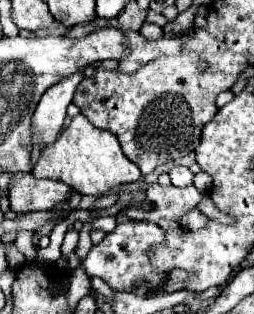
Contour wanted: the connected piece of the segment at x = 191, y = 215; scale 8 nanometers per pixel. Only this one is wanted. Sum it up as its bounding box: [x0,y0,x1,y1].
[181,209,207,229]

